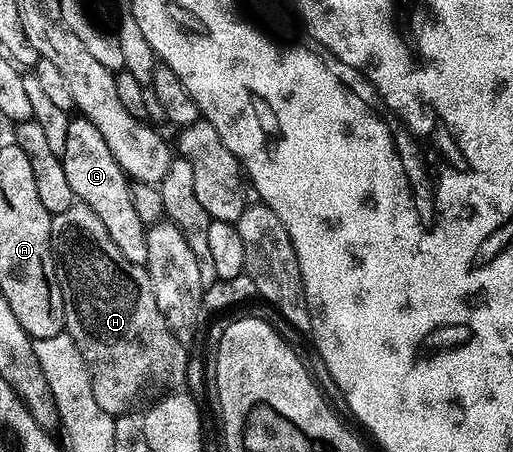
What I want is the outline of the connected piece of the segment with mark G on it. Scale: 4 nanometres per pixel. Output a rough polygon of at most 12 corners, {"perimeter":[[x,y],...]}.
{"perimeter":[[70,118],[63,173],[127,261],[147,261],[147,224],[103,133]]}

